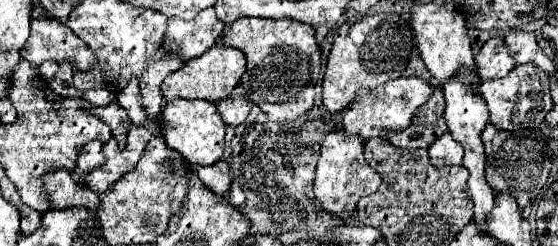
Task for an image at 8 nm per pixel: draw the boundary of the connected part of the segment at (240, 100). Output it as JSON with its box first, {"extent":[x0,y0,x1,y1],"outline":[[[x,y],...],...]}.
{"extent":[216,95,250,127],"outline":[[[234,95],[216,103],[216,107],[224,123],[230,127],[238,127],[250,113],[250,103],[244,97],[234,97]]]}

